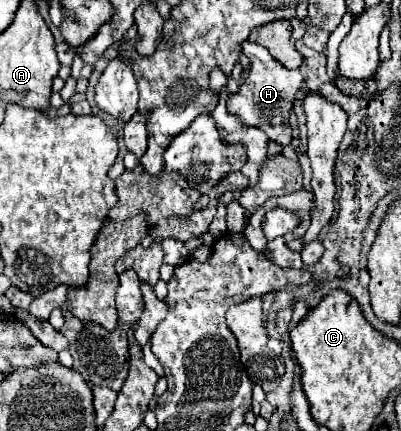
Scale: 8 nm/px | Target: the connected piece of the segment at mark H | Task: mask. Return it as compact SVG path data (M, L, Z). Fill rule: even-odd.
M243 42L243 54L251 58L251 72L239 92L229 96L227 110L229 114L237 116L245 126L261 128L273 142L277 142L279 146L287 146L291 142L291 126L287 120L289 112L293 110L295 94L301 88L303 76L299 70L287 70L277 60L271 60L271 54L259 44Z

